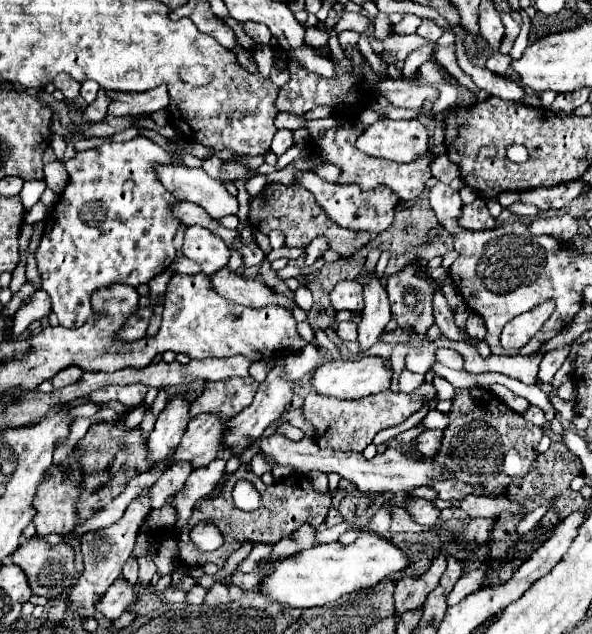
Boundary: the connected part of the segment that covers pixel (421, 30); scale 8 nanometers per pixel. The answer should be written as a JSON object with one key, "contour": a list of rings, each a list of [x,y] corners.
{"contour":[[[424,19],[422,21],[422,25],[416,29],[416,35],[420,35],[420,37],[428,37],[428,39],[432,39],[432,41],[436,41],[436,39],[440,39],[440,35],[442,35],[442,31],[432,23],[432,21],[428,21],[428,19]]]}

